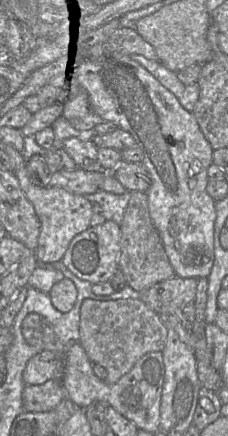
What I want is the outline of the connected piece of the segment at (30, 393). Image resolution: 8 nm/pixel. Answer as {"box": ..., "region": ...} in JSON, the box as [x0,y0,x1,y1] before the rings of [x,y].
{"box":[22,379,66,412],"region":[[[50,379],[39,385],[25,385],[22,392],[24,412],[45,412],[66,398],[62,380]]]}

